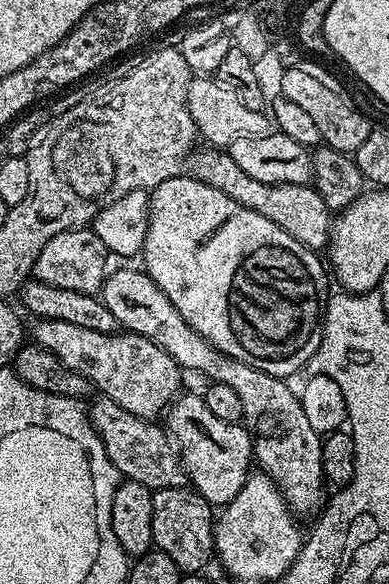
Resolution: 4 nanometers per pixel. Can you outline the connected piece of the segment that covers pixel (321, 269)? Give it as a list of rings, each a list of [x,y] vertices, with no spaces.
[[[192,175],[173,177],[156,186],[150,193],[150,222],[140,257],[141,260],[146,260],[146,265],[144,264],[146,274],[153,279],[156,287],[160,287],[160,291],[164,291],[164,295],[168,295],[168,299],[172,299],[172,307],[176,307],[176,311],[180,311],[180,315],[184,315],[188,324],[197,333],[204,335],[204,339],[208,343],[212,343],[219,351],[227,353],[229,357],[240,363],[248,363],[260,371],[268,371],[268,375],[273,377],[290,379],[297,369],[299,371],[305,370],[307,363],[310,362],[316,351],[316,347],[320,347],[324,310],[328,296],[328,288],[326,289],[328,269],[323,258],[321,261],[318,258],[321,256],[315,250],[306,249],[304,243],[292,239],[292,235],[288,235],[288,231],[276,227],[276,223],[272,223],[272,219],[264,219],[264,215],[258,215],[256,211],[236,203],[236,199],[228,199],[228,195],[224,195],[224,191],[220,191],[203,181],[197,181]]]

